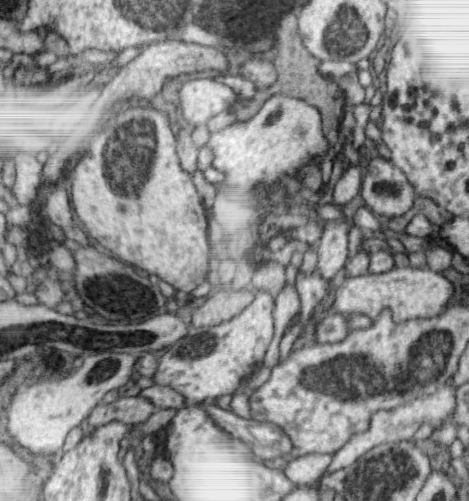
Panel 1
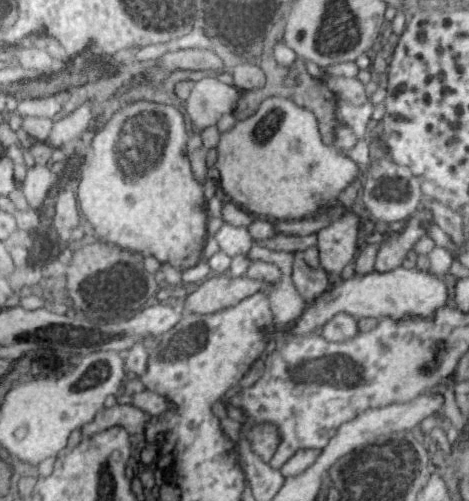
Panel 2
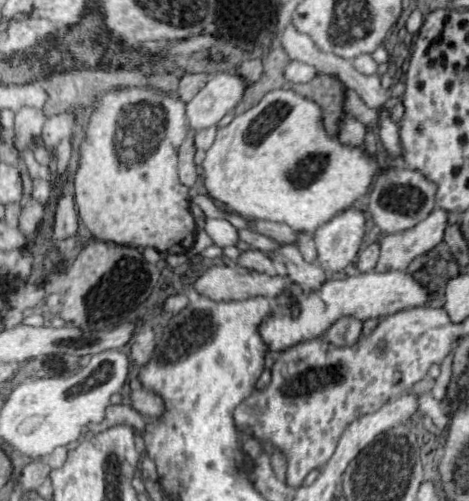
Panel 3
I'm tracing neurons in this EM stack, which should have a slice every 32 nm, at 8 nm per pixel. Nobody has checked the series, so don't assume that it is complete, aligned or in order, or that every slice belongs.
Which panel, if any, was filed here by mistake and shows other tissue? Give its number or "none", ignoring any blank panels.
none

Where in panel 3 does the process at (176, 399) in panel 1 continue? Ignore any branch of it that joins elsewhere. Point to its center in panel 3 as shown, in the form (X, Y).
(151, 406)

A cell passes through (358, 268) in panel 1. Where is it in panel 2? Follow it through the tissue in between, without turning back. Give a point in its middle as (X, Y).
(366, 261)

